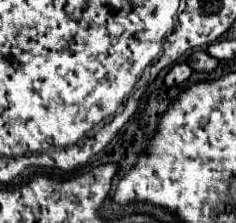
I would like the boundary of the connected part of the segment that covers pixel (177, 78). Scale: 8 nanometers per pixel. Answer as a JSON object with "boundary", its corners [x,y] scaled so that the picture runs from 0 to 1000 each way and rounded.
{"boundary":[[[754,283],[737,291],[712,336],[703,336],[703,381],[712,390],[746,390],[746,381],[771,381],[780,363],[797,363],[814,336],[814,309],[788,291],[788,283]]]}

